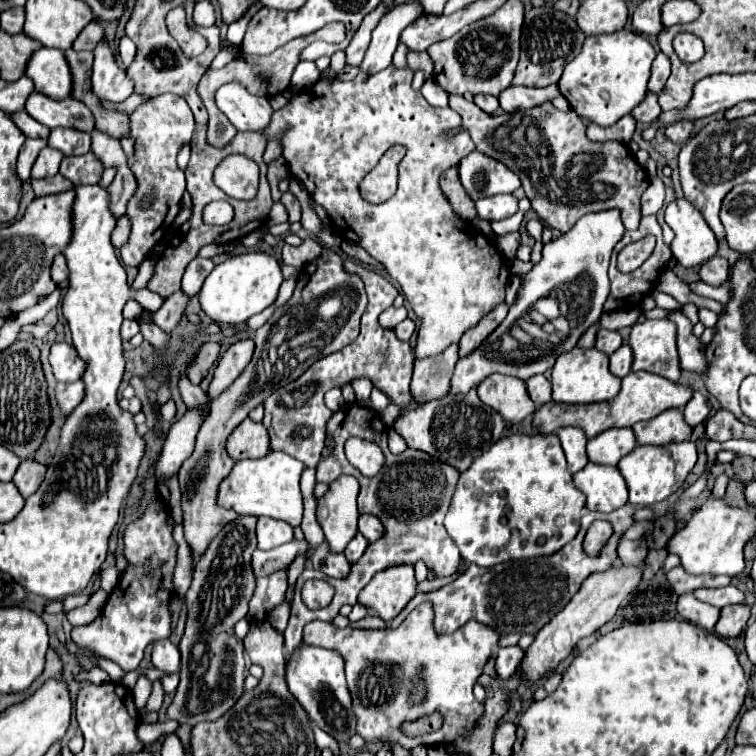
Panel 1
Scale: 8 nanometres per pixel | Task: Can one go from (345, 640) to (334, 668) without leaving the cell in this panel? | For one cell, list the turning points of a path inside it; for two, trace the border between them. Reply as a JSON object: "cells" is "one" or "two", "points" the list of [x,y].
{"cells":"two","points":[[303,643],[308,644],[308,646],[315,646],[316,648],[335,650],[341,656],[341,659],[344,659],[345,677],[353,703]]}

